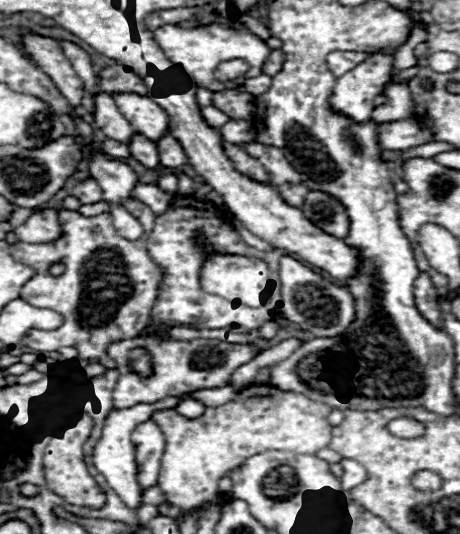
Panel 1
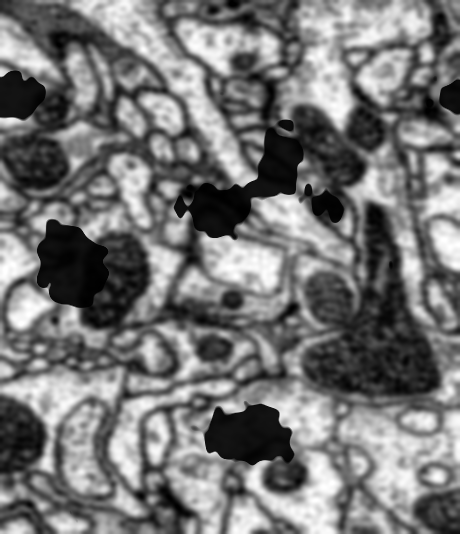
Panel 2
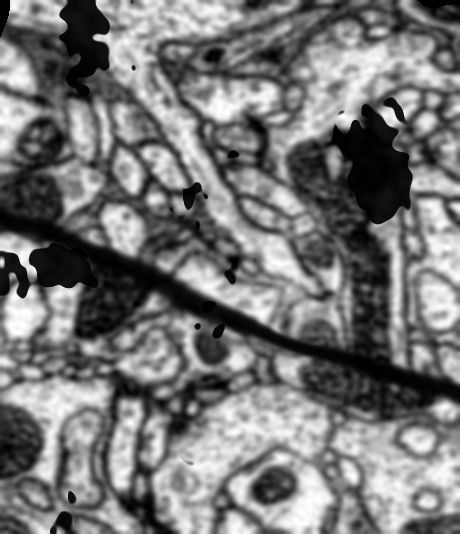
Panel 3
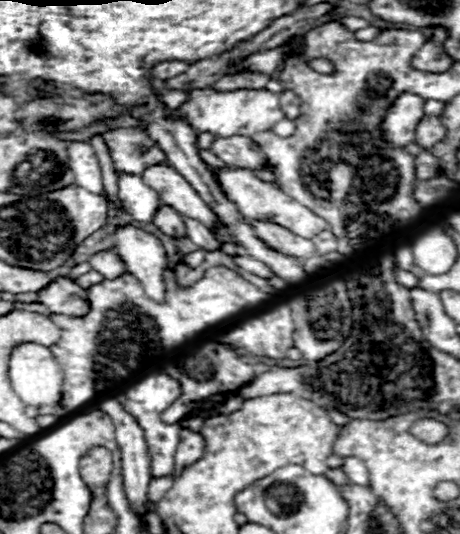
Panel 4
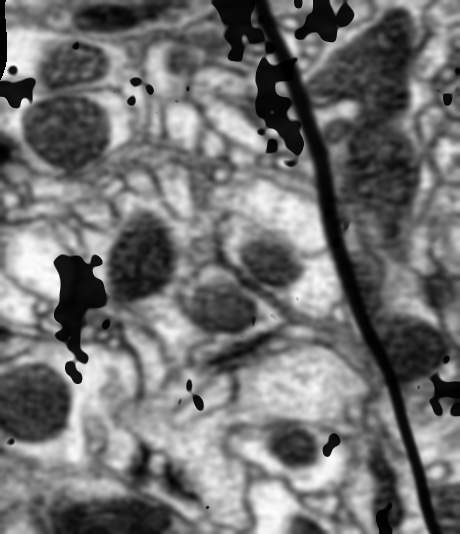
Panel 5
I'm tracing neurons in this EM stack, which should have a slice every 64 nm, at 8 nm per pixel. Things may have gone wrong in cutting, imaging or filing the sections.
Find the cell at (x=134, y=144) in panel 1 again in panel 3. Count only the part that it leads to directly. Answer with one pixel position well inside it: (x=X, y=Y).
(x=157, y=201)

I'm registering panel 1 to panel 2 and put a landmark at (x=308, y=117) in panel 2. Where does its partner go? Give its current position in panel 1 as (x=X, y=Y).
(x=295, y=124)

